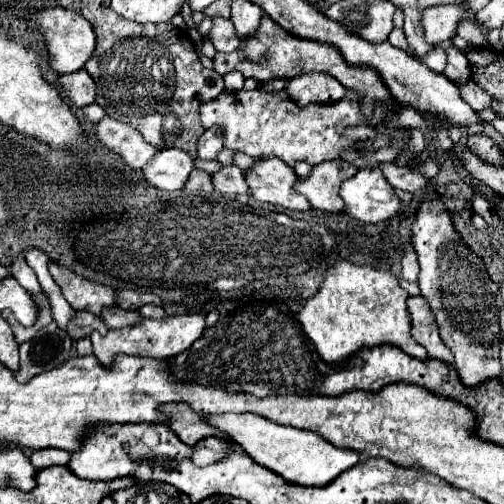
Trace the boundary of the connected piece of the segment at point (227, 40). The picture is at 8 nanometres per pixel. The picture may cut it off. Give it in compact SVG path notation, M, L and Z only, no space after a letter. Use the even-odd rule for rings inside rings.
M214 17L212 19L212 29L208 33L208 39L212 41L216 51L220 51L220 53L236 51L238 45L240 45L236 29L232 27L232 21L230 19L222 19L222 17Z

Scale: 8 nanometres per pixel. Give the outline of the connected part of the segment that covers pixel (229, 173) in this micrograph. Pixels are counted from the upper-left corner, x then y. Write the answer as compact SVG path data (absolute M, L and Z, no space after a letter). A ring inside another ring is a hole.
M226 165L220 171L212 173L212 185L214 185L214 191L222 195L240 195L250 191L244 179L244 171L236 165Z

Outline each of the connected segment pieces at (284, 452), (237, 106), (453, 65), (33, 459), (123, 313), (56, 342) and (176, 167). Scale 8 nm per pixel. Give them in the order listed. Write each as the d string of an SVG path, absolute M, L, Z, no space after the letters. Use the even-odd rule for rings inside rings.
M224 413L224 415L204 415L204 421L212 427L228 433L244 451L256 459L262 467L268 467L270 471L276 471L276 475L282 475L290 483L304 485L304 487L320 487L320 483L330 483L336 479L342 471L348 467L354 467L360 461L360 455L356 451L334 447L332 443L324 441L320 435L288 425L276 425L274 421L268 421L254 413Z
M236 91L220 93L216 99L200 105L200 121L204 129L222 127L224 147L232 151L242 151L250 157L278 157L286 165L294 167L296 161L306 161L318 165L330 159L338 159L342 149L352 147L354 143L342 137L344 129L350 125L362 125L364 117L360 115L360 99L354 91L348 91L344 99L332 105L306 105L300 107L284 95L284 91Z
M450 45L450 47L446 49L446 53L448 53L448 63L446 63L444 75L446 75L450 81L466 83L466 81L472 77L466 55L464 55L458 47L454 47L454 45Z
M34 451L30 455L30 463L40 471L54 465L66 465L70 461L68 451Z
M106 307L104 315L100 315L100 319L106 323L108 329L122 329L122 327L128 327L128 325L134 325L136 321L140 321L140 315L138 315L138 311Z
M52 321L48 327L38 331L34 339L24 343L24 349L20 351L20 369L14 373L16 381L28 383L28 379L60 367L70 357L70 349L70 335Z
M162 149L152 157L152 163L148 163L142 173L154 187L174 191L184 187L192 169L194 161L186 151Z

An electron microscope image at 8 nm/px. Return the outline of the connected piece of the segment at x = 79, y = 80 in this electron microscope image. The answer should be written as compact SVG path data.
M86 69L58 75L58 83L76 107L94 103L94 83L92 83L92 77L86 73Z

